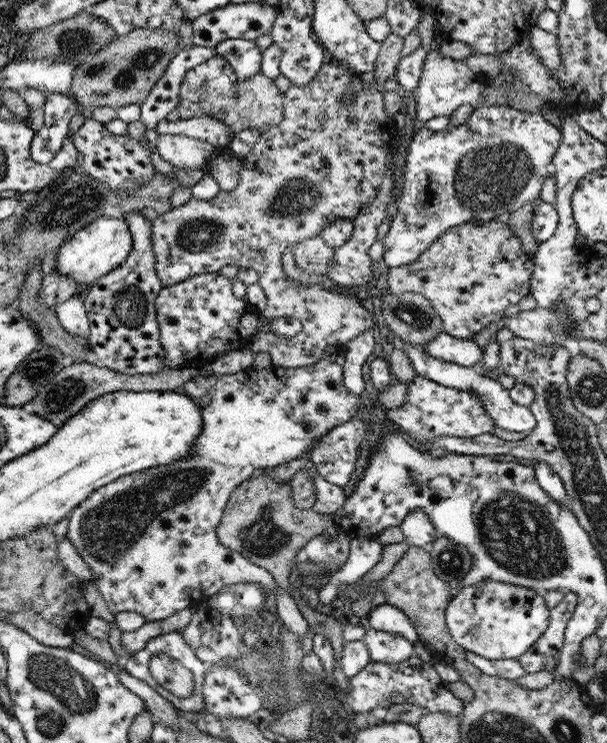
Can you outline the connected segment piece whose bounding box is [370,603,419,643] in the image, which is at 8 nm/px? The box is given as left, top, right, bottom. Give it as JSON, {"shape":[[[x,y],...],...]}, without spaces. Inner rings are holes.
{"shape":[[[385,603],[371,610],[370,616],[372,629],[406,636],[406,640],[412,643],[419,638],[412,620],[401,609],[390,604]]]}

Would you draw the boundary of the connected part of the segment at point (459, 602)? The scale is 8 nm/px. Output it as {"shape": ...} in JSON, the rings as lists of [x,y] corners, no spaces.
{"shape":[[[485,580],[462,588],[451,598],[445,624],[452,638],[467,652],[489,659],[516,659],[548,628],[551,613],[542,595],[532,588]]]}

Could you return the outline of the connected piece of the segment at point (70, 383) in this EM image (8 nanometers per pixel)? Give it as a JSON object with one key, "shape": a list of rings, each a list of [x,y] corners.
{"shape":[[[74,362],[70,366],[64,367],[52,381],[39,387],[36,396],[30,402],[26,402],[25,406],[20,407],[61,427],[70,417],[84,409],[90,401],[94,401],[104,394],[116,391],[179,391],[181,386],[188,380],[192,380],[196,374],[198,374],[198,368],[183,366],[174,369],[168,368],[159,373],[128,375],[101,363]]]}

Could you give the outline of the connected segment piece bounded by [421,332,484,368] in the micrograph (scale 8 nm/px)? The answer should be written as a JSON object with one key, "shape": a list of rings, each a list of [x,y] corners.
{"shape":[[[440,332],[438,335],[436,341],[421,344],[428,355],[466,368],[470,368],[482,360],[484,348],[473,339],[461,340],[453,338],[445,332]]]}

